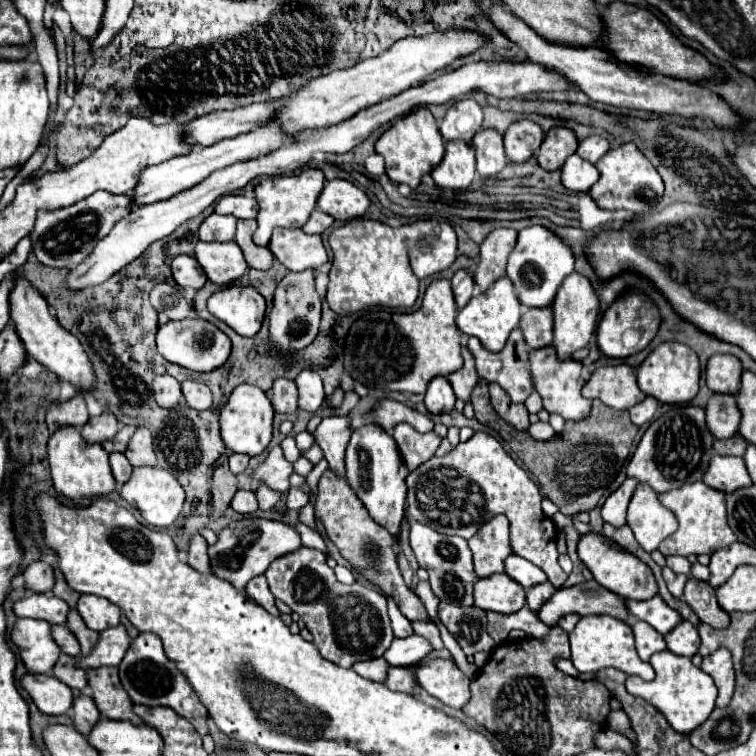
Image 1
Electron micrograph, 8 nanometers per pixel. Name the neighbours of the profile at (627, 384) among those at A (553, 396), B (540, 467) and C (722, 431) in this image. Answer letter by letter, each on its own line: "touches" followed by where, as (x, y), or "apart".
A: touches (583, 395)
B: touches (608, 406)
C: apart

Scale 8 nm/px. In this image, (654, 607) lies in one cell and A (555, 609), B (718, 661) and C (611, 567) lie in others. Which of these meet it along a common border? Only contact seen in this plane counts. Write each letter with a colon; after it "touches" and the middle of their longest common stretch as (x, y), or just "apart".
A: touches (627, 609)
B: apart
C: touches (641, 600)

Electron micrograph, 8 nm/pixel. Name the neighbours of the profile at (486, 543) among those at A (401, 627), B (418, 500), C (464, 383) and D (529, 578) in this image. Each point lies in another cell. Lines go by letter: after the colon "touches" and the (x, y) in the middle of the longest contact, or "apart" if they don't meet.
A: apart
B: touches (507, 522)
C: apart
D: touches (504, 560)

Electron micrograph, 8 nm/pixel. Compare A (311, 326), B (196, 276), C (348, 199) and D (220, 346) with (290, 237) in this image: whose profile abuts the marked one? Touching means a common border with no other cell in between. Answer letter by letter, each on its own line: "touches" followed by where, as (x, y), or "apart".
A: touches (302, 270)
B: apart
C: apart
D: apart

